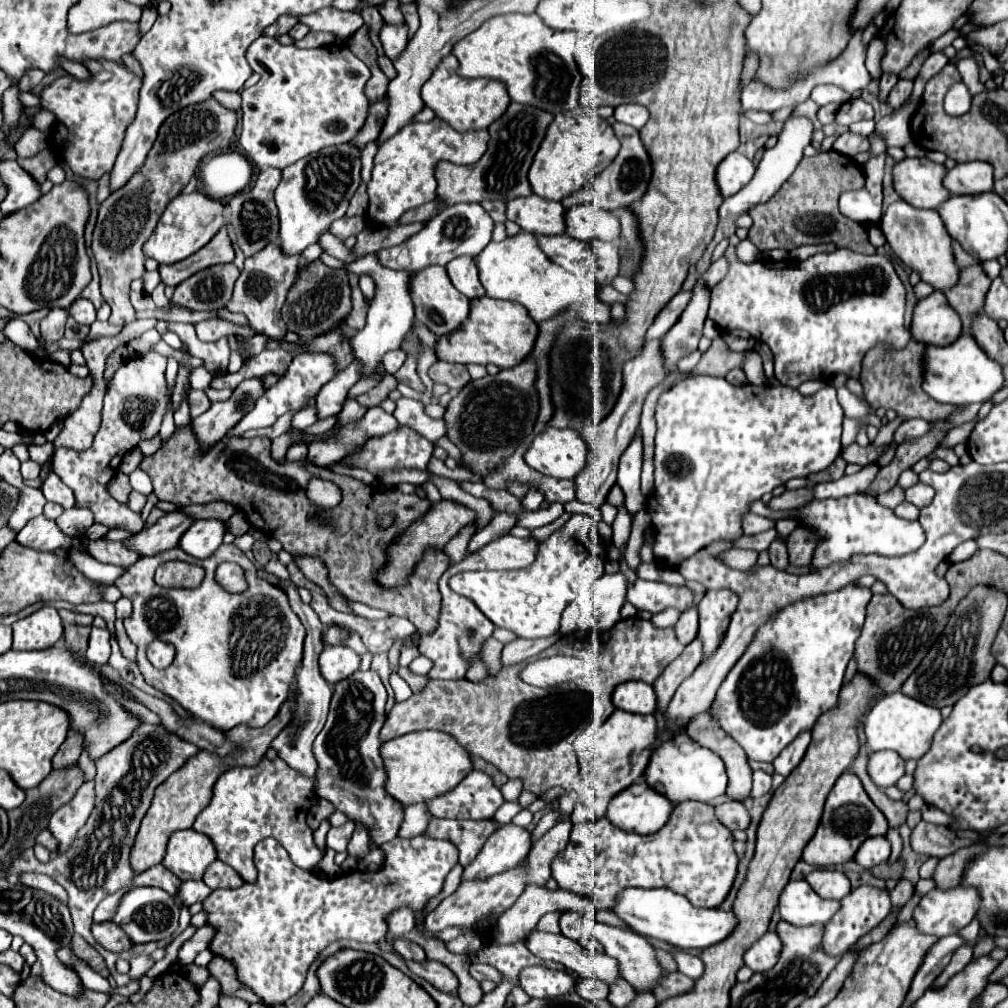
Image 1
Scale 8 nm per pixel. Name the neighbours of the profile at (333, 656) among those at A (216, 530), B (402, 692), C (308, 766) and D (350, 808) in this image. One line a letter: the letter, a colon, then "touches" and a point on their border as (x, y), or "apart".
A: apart
B: apart
C: touches (319, 668)
D: touches (346, 677)

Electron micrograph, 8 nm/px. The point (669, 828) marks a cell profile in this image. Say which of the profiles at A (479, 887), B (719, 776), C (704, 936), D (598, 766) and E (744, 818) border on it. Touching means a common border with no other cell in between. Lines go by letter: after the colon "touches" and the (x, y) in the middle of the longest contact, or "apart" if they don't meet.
A: touches (560, 852)
B: touches (693, 800)
C: touches (666, 888)
D: touches (589, 821)
E: touches (720, 820)

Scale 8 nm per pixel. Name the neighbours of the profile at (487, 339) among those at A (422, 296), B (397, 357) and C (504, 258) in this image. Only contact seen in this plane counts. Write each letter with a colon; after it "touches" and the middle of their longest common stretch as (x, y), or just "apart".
A: touches (461, 324)
B: apart
C: touches (515, 303)

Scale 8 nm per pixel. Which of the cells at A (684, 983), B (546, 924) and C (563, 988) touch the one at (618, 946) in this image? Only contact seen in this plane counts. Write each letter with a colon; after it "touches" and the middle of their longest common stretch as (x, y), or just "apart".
A: touches (657, 983)
B: apart
C: apart

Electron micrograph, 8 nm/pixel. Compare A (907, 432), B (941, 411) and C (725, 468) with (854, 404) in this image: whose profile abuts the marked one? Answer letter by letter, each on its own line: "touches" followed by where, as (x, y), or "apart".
A: apart
B: touches (867, 403)
C: touches (840, 403)

